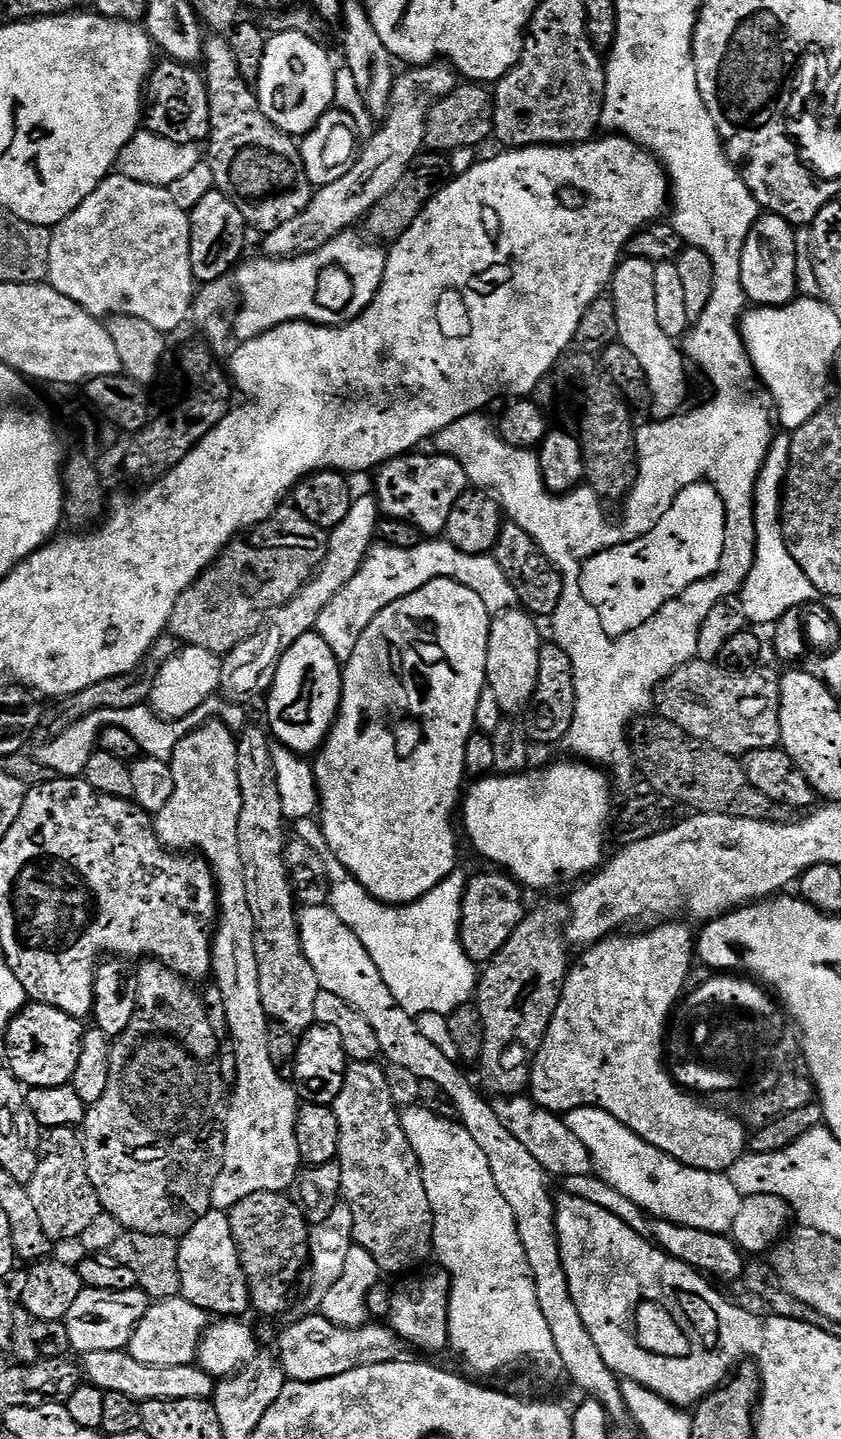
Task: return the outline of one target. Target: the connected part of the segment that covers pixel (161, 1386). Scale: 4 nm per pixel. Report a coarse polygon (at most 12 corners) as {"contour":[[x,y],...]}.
{"contour":[[127,1350],[83,1353],[87,1383],[145,1400],[213,1399],[195,1363],[146,1366]]}

